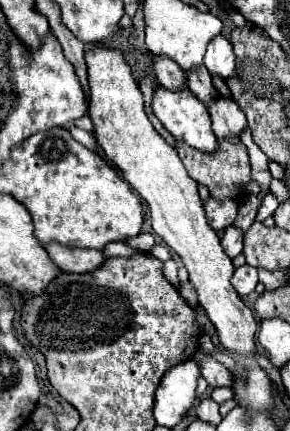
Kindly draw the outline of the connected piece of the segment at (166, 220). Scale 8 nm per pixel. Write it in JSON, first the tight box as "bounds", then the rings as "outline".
{"bounds":[86,45,274,415],"outline":[[[92,45],[92,49],[86,51],[86,63],[88,85],[92,91],[88,113],[94,123],[94,137],[98,145],[104,149],[106,157],[122,171],[122,177],[130,183],[130,187],[148,203],[154,233],[160,235],[164,243],[182,257],[190,273],[190,281],[198,291],[198,303],[204,307],[208,319],[214,323],[222,347],[228,349],[232,359],[248,369],[246,379],[234,377],[234,399],[250,413],[258,411],[268,415],[274,407],[274,397],[268,375],[254,359],[254,335],[258,331],[258,323],[252,311],[240,301],[234,287],[230,289],[234,265],[230,257],[226,257],[218,235],[206,221],[202,199],[198,195],[198,183],[188,177],[176,149],[170,147],[154,131],[144,111],[140,87],[136,85],[136,79],[132,77],[130,65],[124,61],[122,51]]]}

